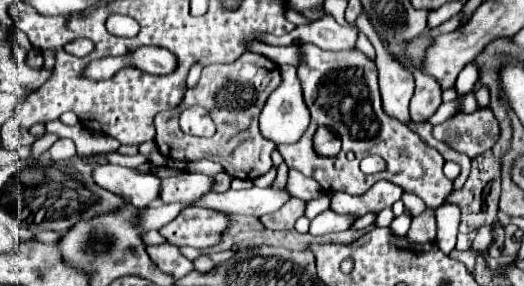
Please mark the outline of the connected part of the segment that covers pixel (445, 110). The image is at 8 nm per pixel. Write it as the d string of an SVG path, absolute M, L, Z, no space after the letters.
M456 98L454 102L444 102L428 122L430 122L430 124L442 124L442 122L448 120L450 116L454 116L454 114L458 112L458 100L460 100L460 98Z

